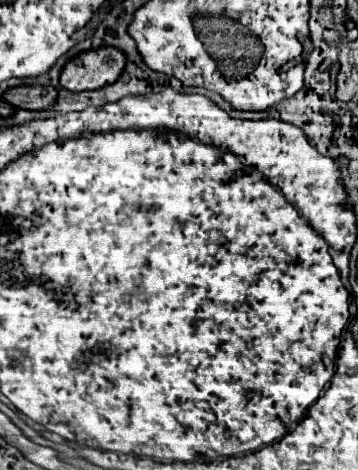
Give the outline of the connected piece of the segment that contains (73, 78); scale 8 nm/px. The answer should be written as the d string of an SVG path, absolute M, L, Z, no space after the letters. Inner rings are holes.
M111 46L83 52L79 60L81 64L67 62L61 72L61 86L69 92L85 92L109 86L125 68L125 54Z

